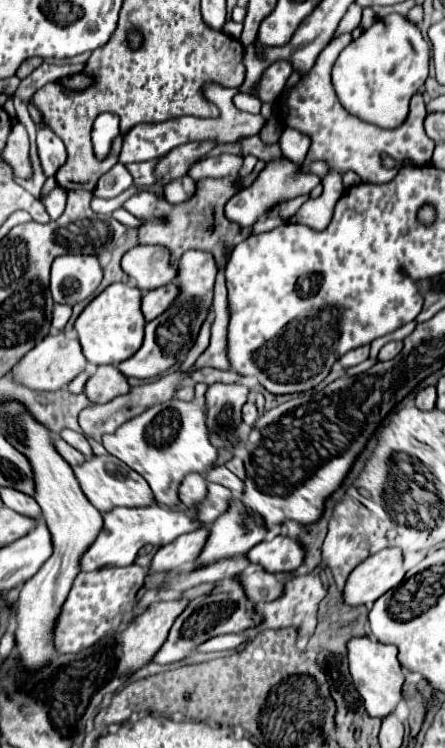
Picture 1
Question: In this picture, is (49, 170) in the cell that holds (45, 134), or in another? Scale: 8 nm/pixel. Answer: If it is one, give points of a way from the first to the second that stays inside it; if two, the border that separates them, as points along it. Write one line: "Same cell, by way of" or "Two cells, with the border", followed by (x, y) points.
Same cell, by way of (47, 163)

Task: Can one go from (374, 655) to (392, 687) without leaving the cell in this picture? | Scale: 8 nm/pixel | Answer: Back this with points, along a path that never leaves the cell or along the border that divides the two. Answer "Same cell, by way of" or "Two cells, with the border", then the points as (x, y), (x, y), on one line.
Same cell, by way of (385, 672)

